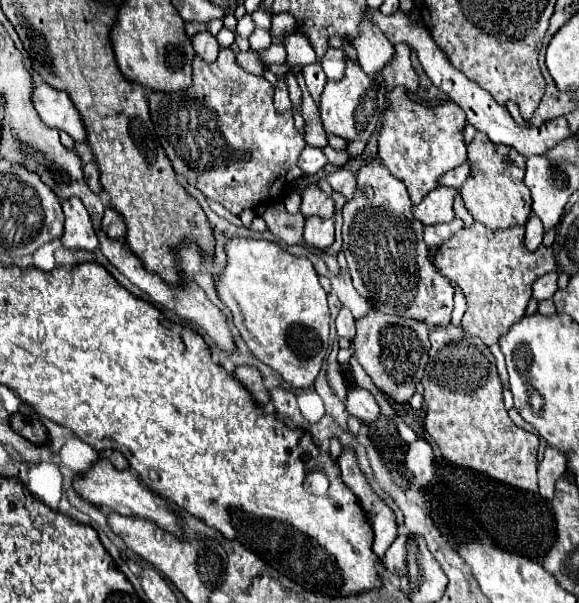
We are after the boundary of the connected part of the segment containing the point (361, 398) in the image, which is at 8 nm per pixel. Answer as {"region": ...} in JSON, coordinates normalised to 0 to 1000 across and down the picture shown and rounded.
{"region":[[[618,640],[601,647],[594,670],[598,670],[598,680],[625,700],[646,700],[656,687],[656,677],[653,677],[646,657],[636,647],[618,643]]]}

